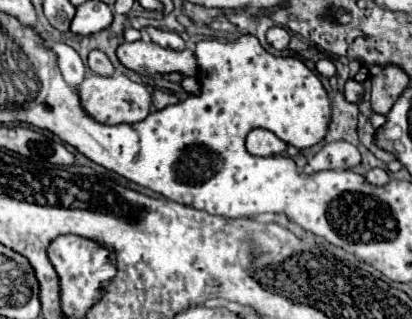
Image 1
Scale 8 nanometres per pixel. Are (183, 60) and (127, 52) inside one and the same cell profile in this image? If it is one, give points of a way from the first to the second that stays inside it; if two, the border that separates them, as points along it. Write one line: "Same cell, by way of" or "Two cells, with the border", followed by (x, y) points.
Same cell, by way of (156, 50)

